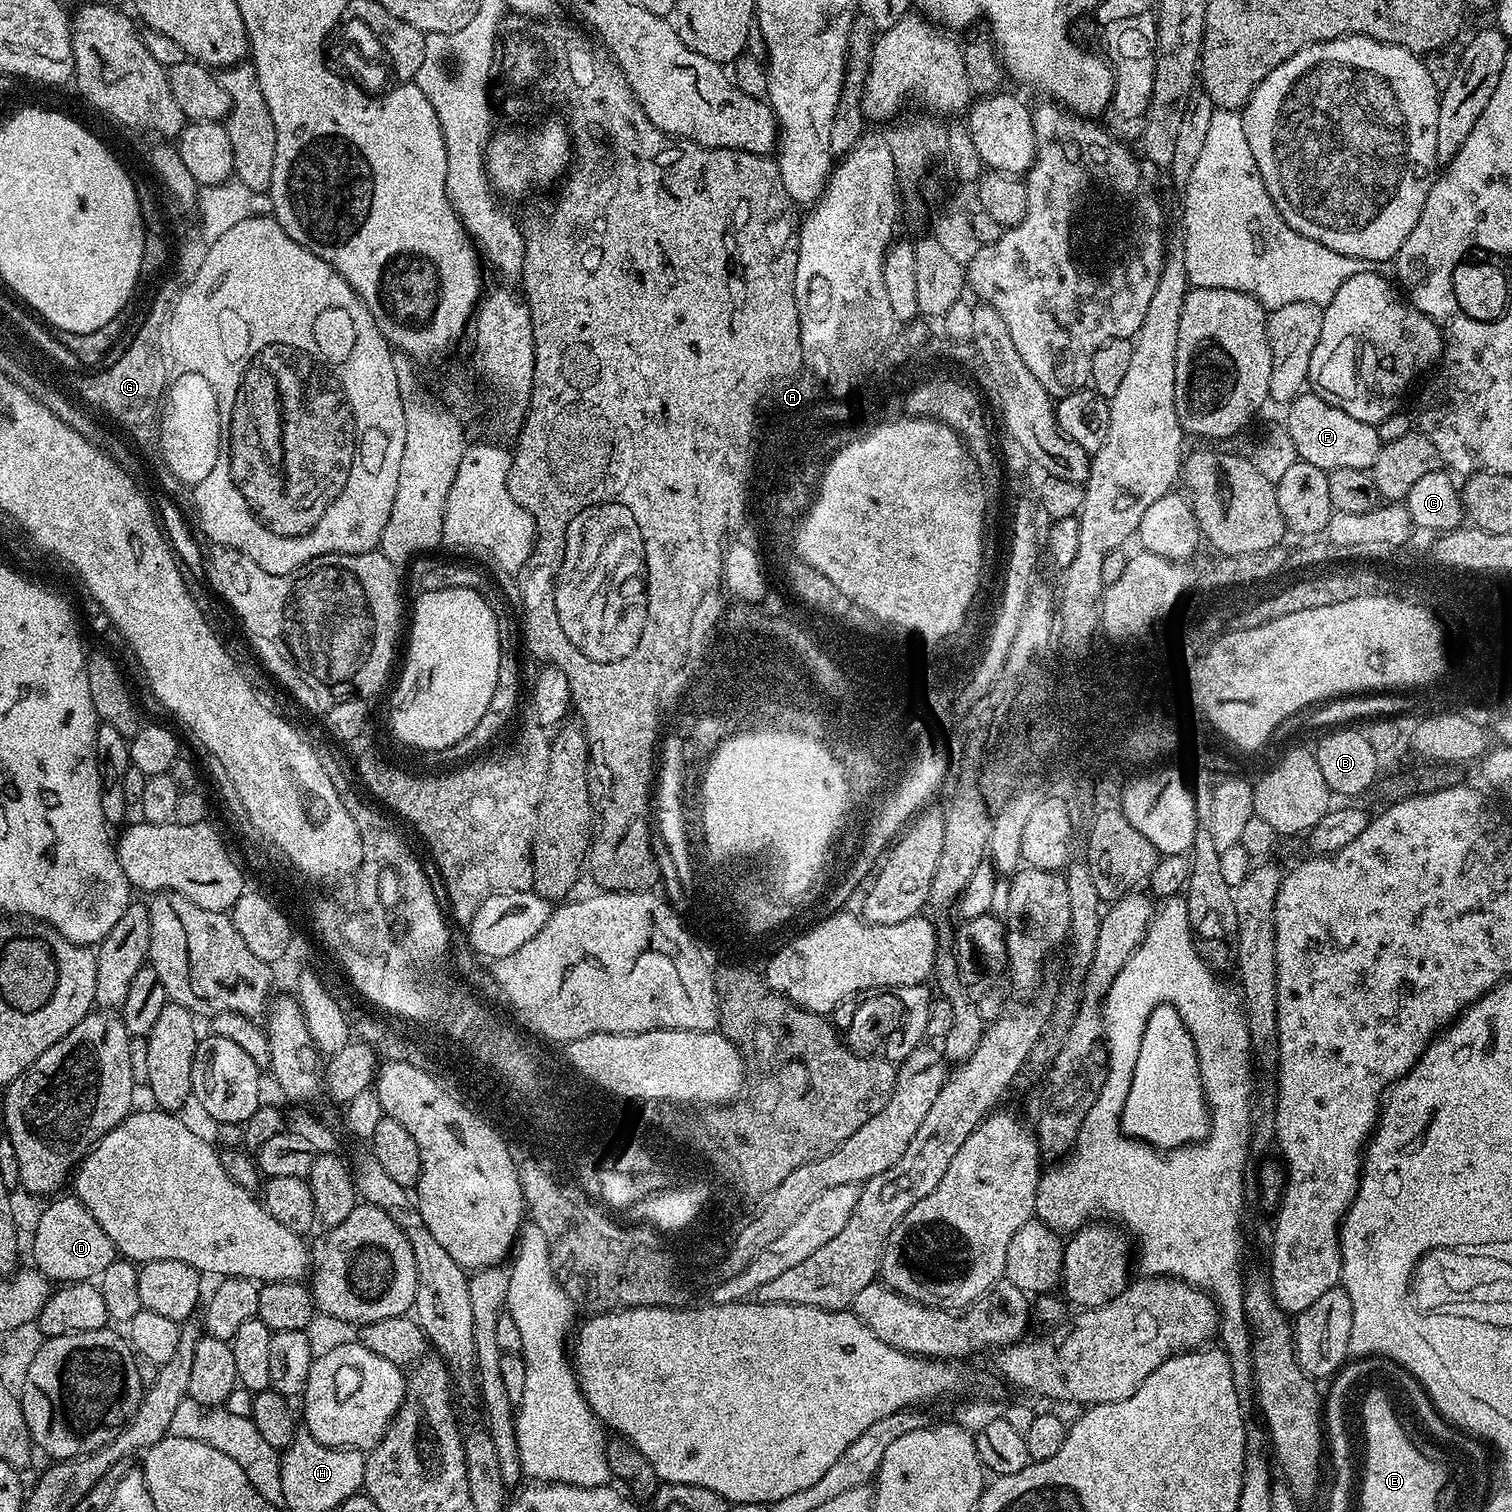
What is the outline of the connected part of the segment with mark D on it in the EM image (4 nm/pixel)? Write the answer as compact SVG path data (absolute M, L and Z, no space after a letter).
M68 1194L68 1196L64 1196L64 1197L63 1196L64 1195L61 1195L59 1198L56 1198L56 1199L61 1198L61 1200L56 1200L53 1202L53 1204L46 1205L44 1208L44 1213L42 1213L41 1216L38 1217L36 1220L36 1229L34 1229L32 1232L32 1260L31 1260L31 1263L34 1265L35 1268L38 1269L38 1271L40 1271L40 1273L42 1275L48 1277L49 1281L52 1281L52 1282L92 1282L92 1281L95 1281L102 1274L102 1270L106 1270L106 1266L110 1266L110 1262L112 1260L117 1259L118 1253L117 1253L116 1247L113 1246L112 1243L110 1242L110 1238L106 1234L106 1230L102 1230L102 1226L98 1226L98 1222L94 1222L94 1218L90 1214L90 1210L86 1210L86 1206L84 1205L84 1203L82 1203L81 1200L77 1200L75 1195L72 1195L72 1194Z

